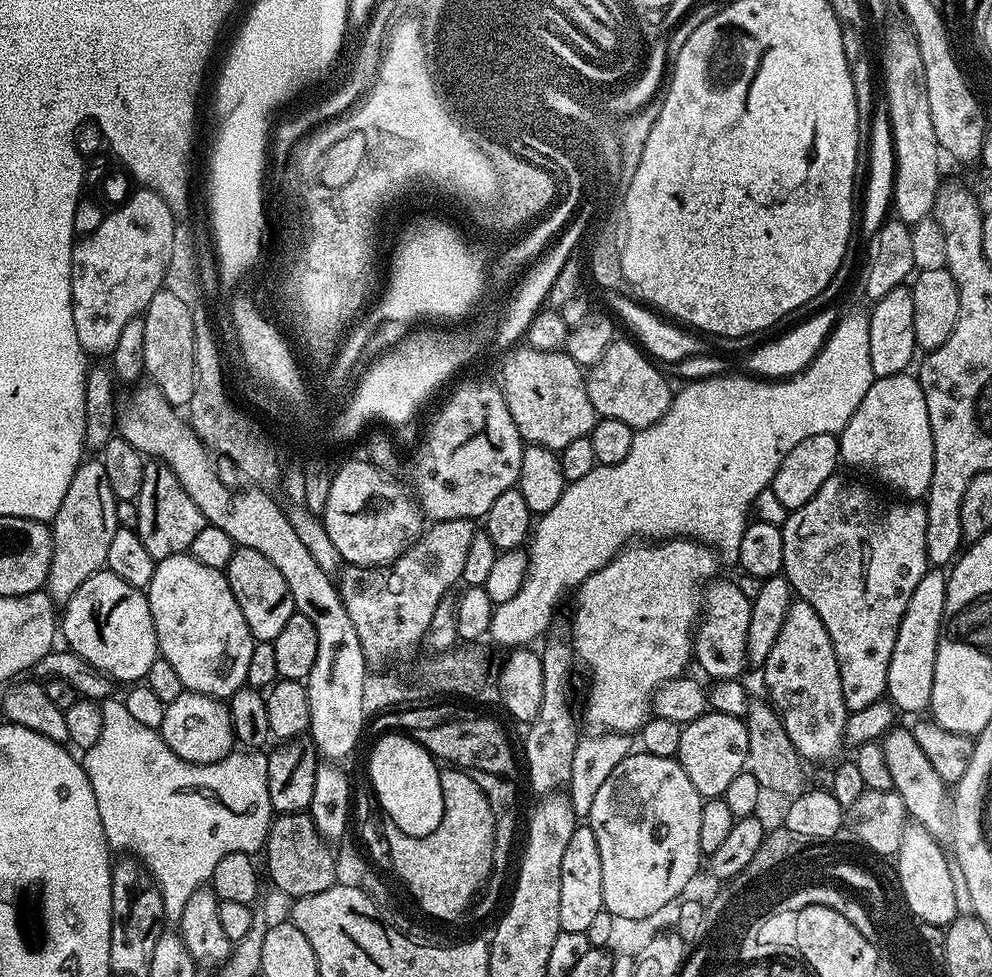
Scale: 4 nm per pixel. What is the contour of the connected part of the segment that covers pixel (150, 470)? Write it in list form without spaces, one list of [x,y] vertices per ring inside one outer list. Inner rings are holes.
[[[163,462],[145,463],[142,490],[135,504],[137,508],[135,530],[140,536],[142,546],[146,546],[147,552],[157,562],[187,553],[198,530],[202,530],[206,523],[202,510],[194,506],[194,498],[186,494],[182,482],[178,482],[176,475]]]

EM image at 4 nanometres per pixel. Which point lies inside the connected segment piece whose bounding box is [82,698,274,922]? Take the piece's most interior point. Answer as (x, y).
(180, 819)

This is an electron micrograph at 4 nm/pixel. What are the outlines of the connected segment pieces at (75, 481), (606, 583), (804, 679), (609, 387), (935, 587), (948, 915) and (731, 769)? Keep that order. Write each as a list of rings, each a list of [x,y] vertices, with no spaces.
[[[85,459],[70,478],[70,490],[58,506],[58,514],[50,522],[52,530],[52,561],[46,591],[53,600],[66,602],[94,573],[108,563],[110,538],[114,538],[118,527],[114,490],[110,490],[110,478],[106,478],[103,459]]]
[[[664,538],[659,542],[632,542],[621,548],[620,553],[612,561],[606,566],[599,568],[594,574],[590,574],[590,578],[586,578],[580,584],[580,587],[575,589],[576,609],[572,612],[572,640],[570,639],[570,648],[574,653],[575,659],[579,663],[581,660],[588,667],[588,701],[584,704],[584,716],[596,727],[593,729],[599,730],[601,733],[639,733],[645,722],[653,715],[652,697],[660,685],[666,684],[671,680],[677,680],[689,671],[688,663],[691,665],[694,660],[694,629],[698,624],[697,617],[692,617],[696,612],[696,595],[699,594],[700,587],[702,587],[702,592],[705,585],[713,579],[711,576],[716,572],[716,562],[718,564],[717,553],[709,545],[693,538]]]
[[[799,598],[793,599],[792,606],[786,616],[786,622],[782,624],[782,630],[778,632],[778,638],[774,642],[770,654],[764,660],[762,671],[764,671],[764,684],[768,687],[769,697],[767,696],[767,699],[770,701],[777,715],[780,716],[781,724],[785,728],[786,734],[789,735],[790,740],[793,742],[793,746],[800,752],[801,757],[808,762],[810,762],[810,760],[832,759],[832,761],[835,761],[837,759],[835,756],[839,754],[840,747],[845,747],[846,744],[844,739],[844,727],[848,721],[849,710],[844,701],[844,695],[842,694],[842,678],[840,677],[838,658],[834,654],[832,639],[830,638],[830,634],[826,634],[826,626],[822,626],[822,618],[818,618],[818,610],[814,610],[814,606],[810,606],[810,602],[806,602]]]
[[[613,339],[603,358],[587,373],[590,402],[597,417],[626,422],[626,426],[630,426],[633,430],[648,428],[652,424],[657,424],[672,405],[674,388],[668,385],[667,378],[658,370],[660,368],[631,339],[628,339],[629,341],[620,339]]]
[[[930,570],[922,582],[914,586],[914,594],[910,594],[910,602],[906,602],[906,614],[902,614],[902,622],[898,626],[894,654],[890,654],[886,693],[887,699],[899,711],[900,708],[904,712],[920,712],[923,708],[925,711],[932,703],[934,662],[940,641],[940,623],[946,606],[947,585],[948,577],[943,571]]]
[[[915,822],[907,824],[902,832],[902,846],[898,846],[894,857],[894,863],[896,863],[894,876],[895,879],[900,881],[902,894],[906,894],[906,902],[916,919],[921,919],[936,928],[943,929],[956,919],[958,913],[954,906],[954,881],[950,879],[949,857],[944,856],[943,850],[940,849],[940,844],[941,841],[937,837],[931,836],[921,824]]]
[[[709,710],[703,716],[694,718],[694,722],[683,725],[680,729],[682,742],[678,742],[676,756],[680,761],[682,770],[686,770],[686,778],[694,782],[694,790],[702,798],[720,798],[723,797],[726,786],[738,778],[738,774],[745,771],[747,762],[747,726],[745,721],[738,716],[722,714],[715,710]]]

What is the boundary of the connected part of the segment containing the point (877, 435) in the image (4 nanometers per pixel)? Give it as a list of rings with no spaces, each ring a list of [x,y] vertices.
[[[899,372],[893,376],[875,377],[870,390],[866,390],[866,398],[862,398],[862,402],[858,402],[858,410],[854,410],[850,422],[846,422],[844,429],[838,433],[838,439],[840,441],[840,458],[845,465],[849,464],[850,467],[857,468],[860,472],[869,472],[874,479],[881,480],[884,484],[889,484],[896,492],[901,492],[904,495],[901,497],[927,497],[930,478],[934,474],[934,438],[930,434],[930,414],[926,414],[926,394],[922,394],[922,386],[915,375],[909,374],[908,372]]]

